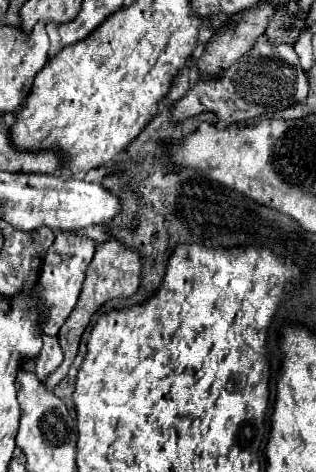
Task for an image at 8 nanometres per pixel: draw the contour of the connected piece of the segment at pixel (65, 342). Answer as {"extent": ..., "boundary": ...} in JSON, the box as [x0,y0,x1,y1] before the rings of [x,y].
{"extent":[45,239,141,387],"boundary":[[[109,239],[105,243],[101,243],[95,251],[95,257],[91,261],[91,265],[87,267],[87,277],[83,281],[83,289],[81,289],[81,299],[77,301],[77,307],[73,309],[73,313],[69,315],[69,319],[65,321],[65,325],[61,327],[59,331],[59,343],[61,343],[61,349],[65,353],[65,359],[63,363],[59,365],[57,371],[53,371],[45,385],[47,387],[55,387],[69,371],[75,355],[77,355],[77,349],[79,349],[79,341],[81,341],[81,335],[83,331],[87,329],[93,313],[109,299],[117,299],[117,297],[129,297],[133,295],[137,289],[139,289],[139,283],[141,283],[141,255],[137,255],[137,251],[133,251],[131,247],[127,247],[125,243],[121,243],[119,239]]]}

